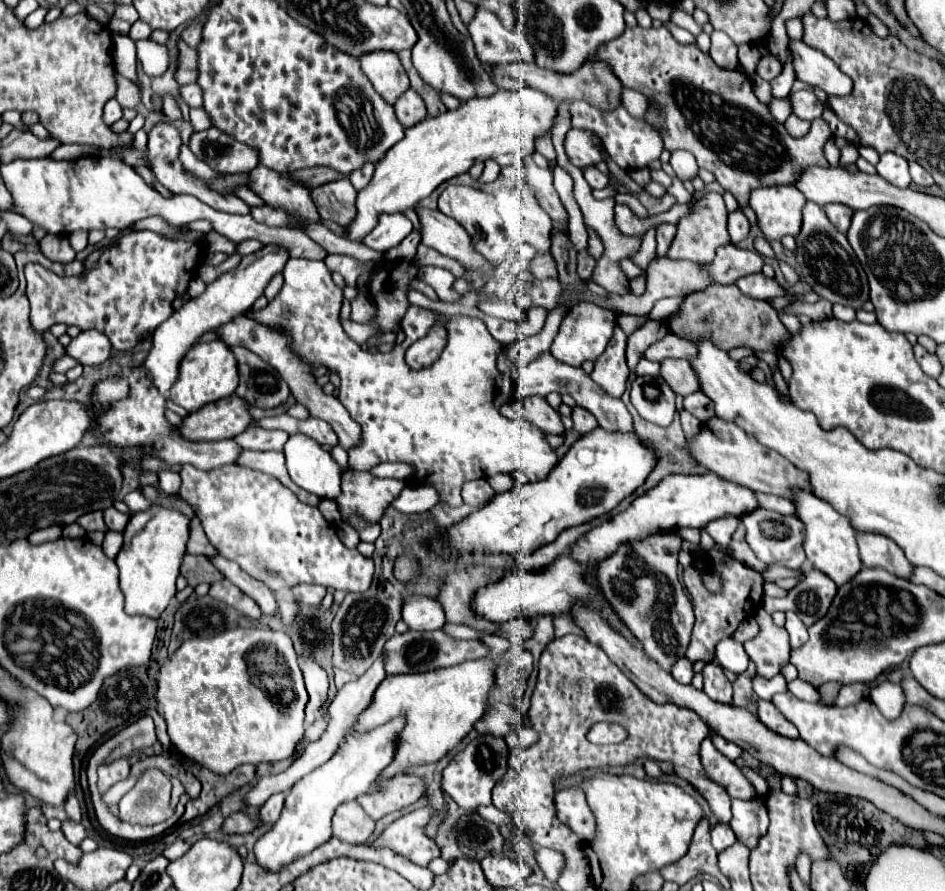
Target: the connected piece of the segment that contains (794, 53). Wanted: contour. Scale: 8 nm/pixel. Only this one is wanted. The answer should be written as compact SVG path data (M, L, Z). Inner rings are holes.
M789 41L791 63L795 71L795 79L823 89L827 95L849 95L851 93L851 79L841 73L841 69L821 51L805 45L803 41Z

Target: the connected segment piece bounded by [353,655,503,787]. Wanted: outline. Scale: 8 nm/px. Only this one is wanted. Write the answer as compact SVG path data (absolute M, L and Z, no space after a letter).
M483 657L475 661L467 661L461 665L435 669L427 673L407 673L407 675L387 675L387 679L375 691L375 699L353 729L371 729L379 723L387 723L395 715L407 715L407 727L401 733L399 751L395 755L395 763L387 767L381 777L375 781L375 787L381 779L405 773L407 767L417 767L425 763L439 761L449 749L453 749L483 717L485 703L489 695L497 689L497 669L501 665L501 657Z

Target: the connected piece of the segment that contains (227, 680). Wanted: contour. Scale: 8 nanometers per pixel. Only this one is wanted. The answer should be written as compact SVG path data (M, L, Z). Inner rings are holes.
M233 629L223 635L215 635L211 639L189 639L185 641L173 657L161 667L157 677L157 699L161 703L161 711L165 717L167 733L171 737L171 743L177 747L177 751L195 763L211 769L217 775L229 775L235 767L249 763L273 763L289 759L295 753L297 743L301 741L305 727L305 705L307 705L307 691L303 683L301 669L297 665L297 655L293 651L287 651L287 667L293 683L293 701L281 703L273 701L265 693L259 693L259 687L255 687L249 679L247 671L247 659L245 655L259 645L259 629Z

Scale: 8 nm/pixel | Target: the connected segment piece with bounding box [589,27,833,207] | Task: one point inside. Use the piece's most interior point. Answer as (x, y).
(713, 113)

